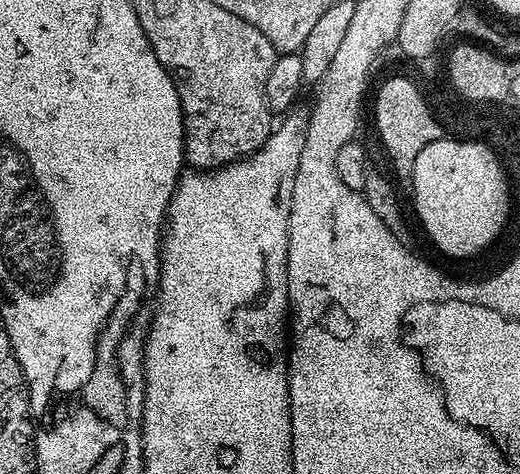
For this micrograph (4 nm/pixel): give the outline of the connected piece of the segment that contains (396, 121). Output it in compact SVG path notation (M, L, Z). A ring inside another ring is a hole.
M399 75L385 80L375 95L375 131L387 150L387 159L391 162L392 169L403 178L403 181L410 180L417 161L417 153L421 153L425 145L444 138L445 135L435 119L428 96L423 96L419 92L419 87L413 80L402 79Z

